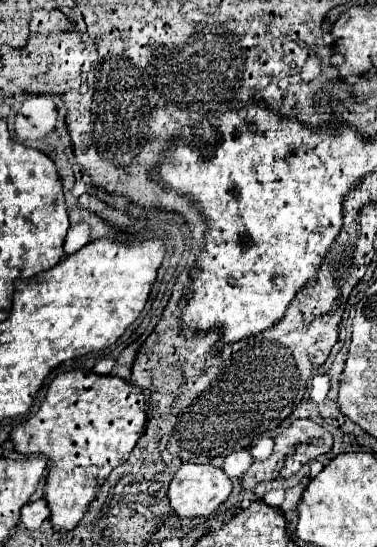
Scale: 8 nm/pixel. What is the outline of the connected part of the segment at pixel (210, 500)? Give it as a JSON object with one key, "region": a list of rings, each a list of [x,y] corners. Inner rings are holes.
{"region":[[[184,463],[178,473],[174,475],[170,489],[168,489],[168,501],[170,507],[178,517],[208,517],[212,515],[230,495],[232,491],[232,481],[228,475],[212,465],[194,465],[194,463]]]}

